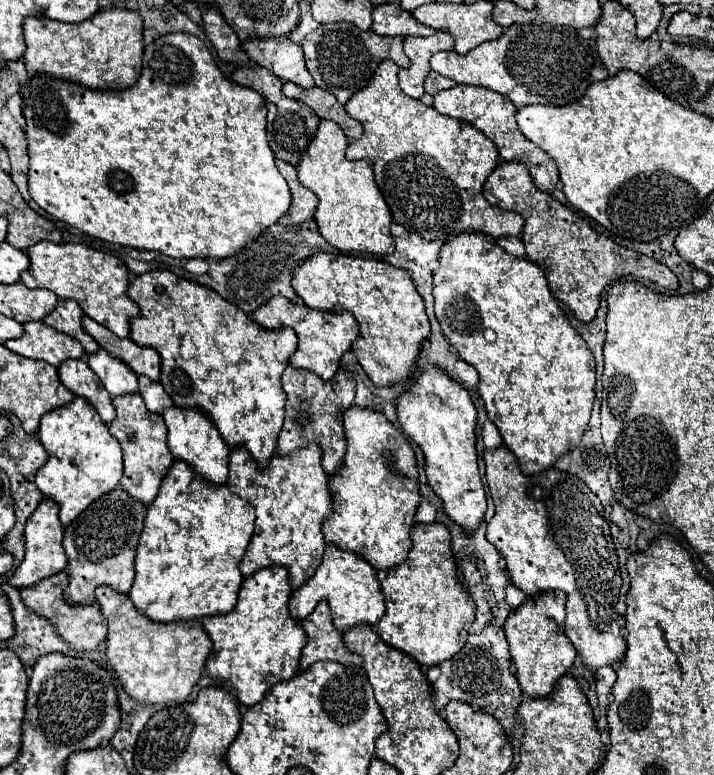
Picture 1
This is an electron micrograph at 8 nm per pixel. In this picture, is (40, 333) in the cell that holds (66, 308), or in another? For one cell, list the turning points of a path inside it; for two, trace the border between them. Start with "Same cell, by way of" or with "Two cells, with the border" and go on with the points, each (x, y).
Two cells, with the border (43, 320), (43, 323), (46, 323), (49, 327), (53, 327), (53, 329), (79, 340), (86, 351), (86, 355)

